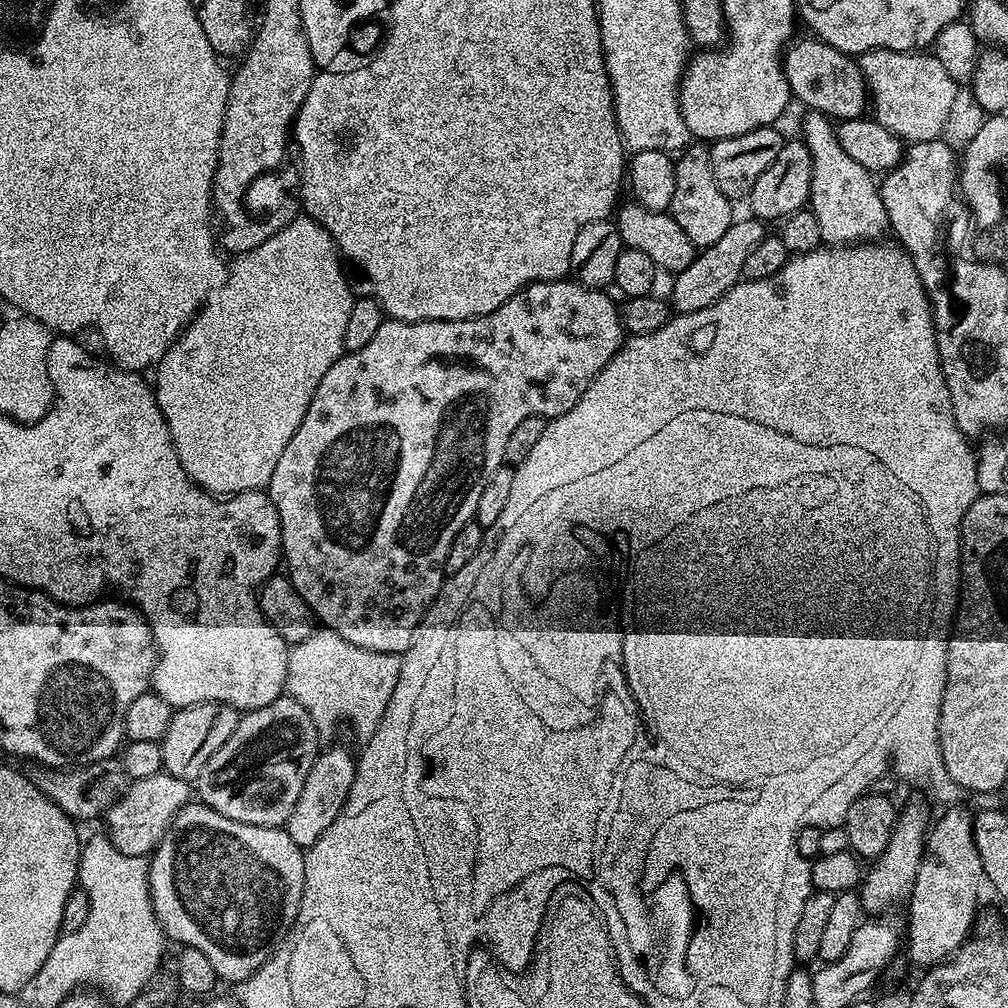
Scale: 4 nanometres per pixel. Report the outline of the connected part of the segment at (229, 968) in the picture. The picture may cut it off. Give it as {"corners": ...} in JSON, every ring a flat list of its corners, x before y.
{"corners":[[189,803,184,811,176,815,171,828,165,832,157,844,155,852,151,853,150,859,147,861,148,889,152,899,152,909,158,918,160,929,164,931,164,935,169,941,177,940,177,945,202,950,202,954,206,954,206,958,210,958,216,975,221,981,239,982,250,978,250,974,254,974,254,970,261,968,267,962,268,957,272,955,274,945,281,939,282,933,291,928,293,922,296,921,296,915,300,909,300,899,304,893,304,857,305,853,292,841,290,834,283,827,267,828,266,826,250,826,242,822,234,822,234,818,226,818,222,814,218,814,218,810,214,810,208,804]]}

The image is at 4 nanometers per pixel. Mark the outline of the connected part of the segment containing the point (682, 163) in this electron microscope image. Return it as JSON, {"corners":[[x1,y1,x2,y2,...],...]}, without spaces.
{"corners":[[692,142,675,157,676,169,674,170,674,198,670,215,682,230,686,230,690,242,694,242,697,249,703,250,710,247,734,222,732,216,733,201,718,190,718,182,714,182,714,166,710,166,710,154,703,143]]}

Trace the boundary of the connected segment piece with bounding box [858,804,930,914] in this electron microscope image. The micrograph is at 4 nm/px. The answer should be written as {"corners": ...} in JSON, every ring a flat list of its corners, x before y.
{"corners":[[908,804,899,809,896,825,890,834,890,842,886,842,886,850,871,861,872,869,863,873,862,883,859,885,860,904,868,914,884,914,895,904,903,905,912,895,914,878,918,874,918,866,924,857,924,841,930,827,928,808,924,804]]}

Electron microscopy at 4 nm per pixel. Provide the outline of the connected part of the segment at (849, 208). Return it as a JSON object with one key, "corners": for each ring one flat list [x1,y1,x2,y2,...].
{"corners":[[809,111,804,120,804,133,802,139,805,146,810,150,812,159,812,177,810,178,810,194,808,204,814,218,818,218,818,226,822,230,822,241,828,246,851,246,861,242,876,242,881,239,883,232,889,231,888,215,886,206,882,206,880,186,877,177,854,162,846,150,842,150,842,144,836,137,836,124,829,117,820,112]]}

